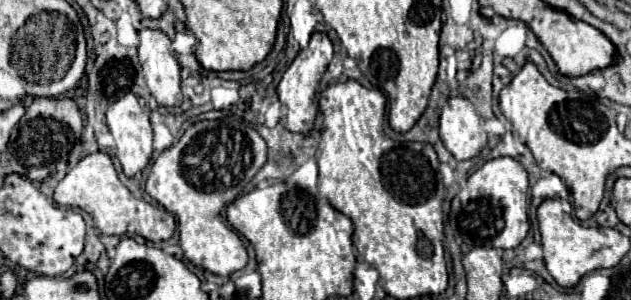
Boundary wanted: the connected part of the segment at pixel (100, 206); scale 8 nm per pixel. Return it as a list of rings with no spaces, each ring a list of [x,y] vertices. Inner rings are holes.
[[[103,151],[91,153],[83,157],[55,187],[53,195],[57,205],[63,207],[79,207],[93,217],[95,227],[103,235],[141,235],[147,241],[161,243],[175,233],[175,219],[161,207],[145,203],[143,199],[135,199],[131,191],[119,181],[117,171],[111,163],[111,157]]]

